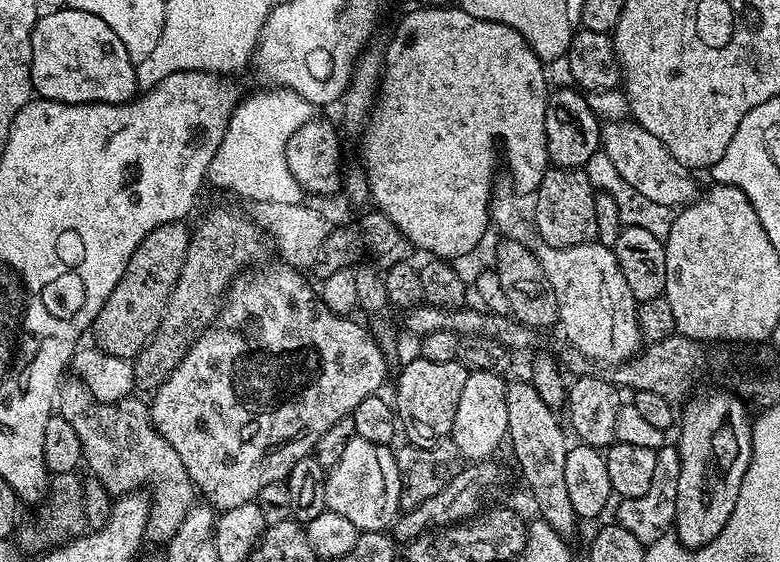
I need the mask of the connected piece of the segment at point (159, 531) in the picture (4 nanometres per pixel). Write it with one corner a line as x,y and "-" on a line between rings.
68,378
60,385
58,414
74,426
78,442
82,444
86,468
88,464
87,471
102,482
109,494
136,494
147,484
152,487
146,536
149,541
163,545
172,539
188,511
194,507
198,489
190,474
186,474
186,466
182,466
182,458
178,458
178,450
174,450
174,446
170,446
170,442
166,442
153,428
149,405
136,399
140,398
102,404
79,379

